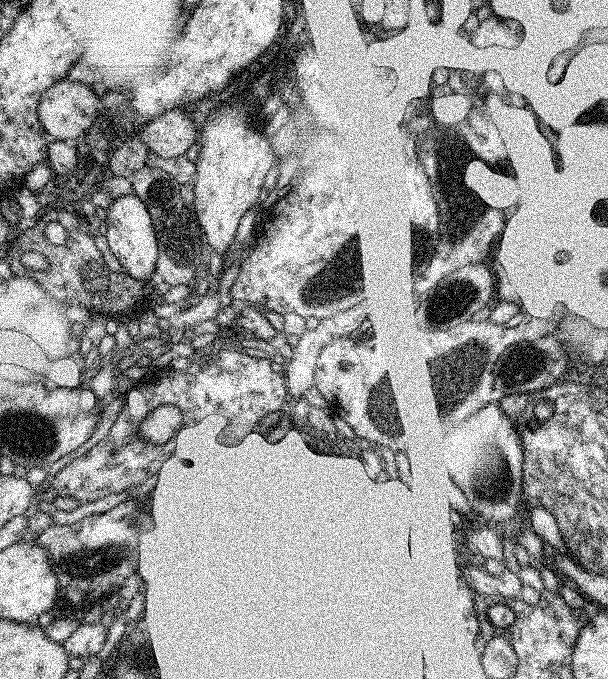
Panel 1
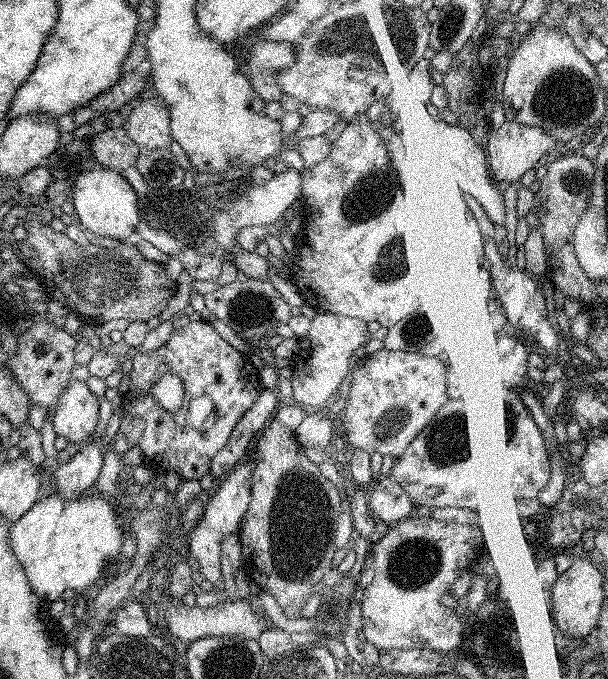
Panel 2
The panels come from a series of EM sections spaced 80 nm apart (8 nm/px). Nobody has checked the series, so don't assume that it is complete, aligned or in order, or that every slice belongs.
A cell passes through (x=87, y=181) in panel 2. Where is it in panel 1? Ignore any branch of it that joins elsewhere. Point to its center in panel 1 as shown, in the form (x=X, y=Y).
(x=130, y=237)

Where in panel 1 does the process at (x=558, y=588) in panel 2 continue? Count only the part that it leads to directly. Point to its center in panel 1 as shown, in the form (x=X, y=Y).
(x=605, y=657)

